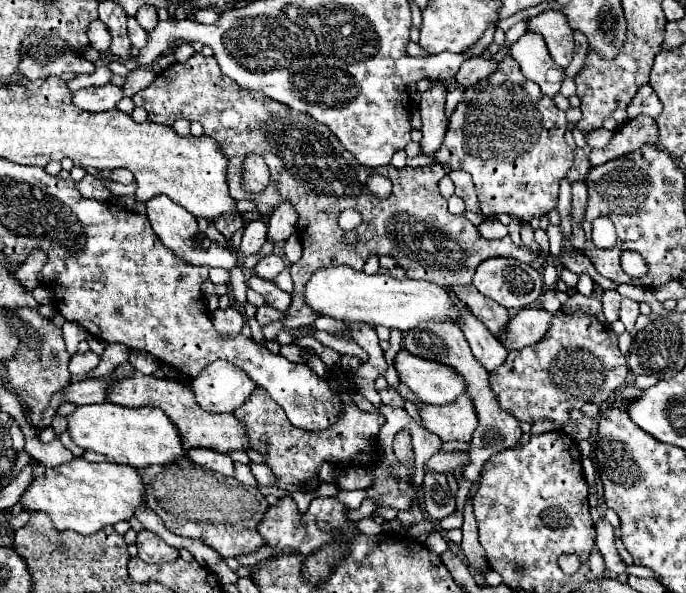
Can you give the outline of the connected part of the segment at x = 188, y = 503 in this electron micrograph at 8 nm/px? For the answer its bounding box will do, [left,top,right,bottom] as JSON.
[139,463,269,557]

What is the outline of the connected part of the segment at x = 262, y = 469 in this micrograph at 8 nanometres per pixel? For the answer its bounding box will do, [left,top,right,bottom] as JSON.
[249,461,275,485]

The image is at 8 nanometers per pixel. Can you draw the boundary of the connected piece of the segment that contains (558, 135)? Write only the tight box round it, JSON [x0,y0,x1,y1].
[437,57,573,223]

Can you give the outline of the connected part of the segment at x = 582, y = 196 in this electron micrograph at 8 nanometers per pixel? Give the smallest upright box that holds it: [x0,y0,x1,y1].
[571,183,587,223]

